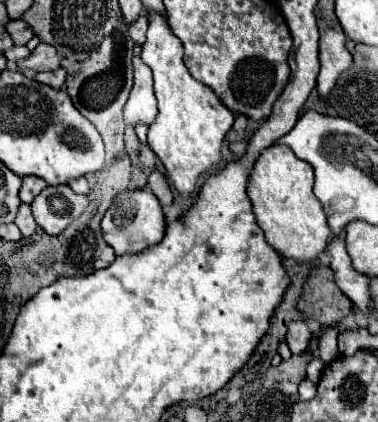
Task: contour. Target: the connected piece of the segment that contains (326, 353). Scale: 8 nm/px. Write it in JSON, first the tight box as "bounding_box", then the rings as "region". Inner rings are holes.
{"bounding_box":[318,324,340,364],"region":[[[332,324],[332,326],[326,326],[318,336],[318,352],[320,352],[318,356],[324,364],[330,364],[338,356],[338,348],[336,348],[338,332],[340,332],[340,326]]]}

